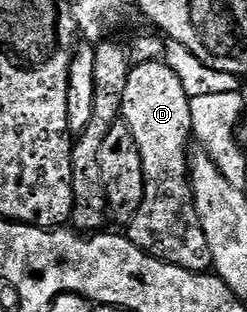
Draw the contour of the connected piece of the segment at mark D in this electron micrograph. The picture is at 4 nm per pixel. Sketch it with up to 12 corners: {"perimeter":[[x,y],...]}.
{"perimeter":[[160,59],[131,66],[120,115],[144,198],[128,240],[211,266],[188,184],[190,103]]}

